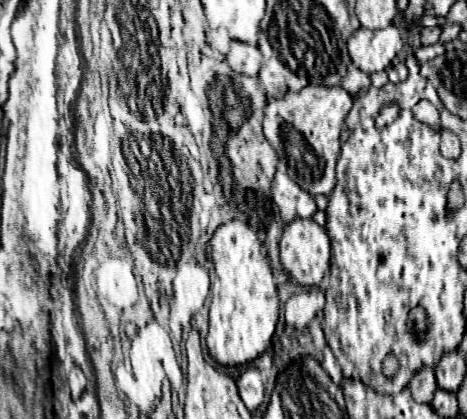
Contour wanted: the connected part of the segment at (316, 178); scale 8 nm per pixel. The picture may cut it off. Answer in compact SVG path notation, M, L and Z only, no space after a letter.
M307 85L299 93L285 93L283 99L265 105L263 131L278 155L287 159L291 179L315 195L331 195L335 187L335 161L341 149L341 129L353 107L353 97L343 87Z

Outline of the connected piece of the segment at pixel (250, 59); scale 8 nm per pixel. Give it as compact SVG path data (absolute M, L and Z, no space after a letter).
M233 41L231 49L227 53L227 61L235 73L247 75L247 77L257 77L257 73L261 69L261 51L257 47Z

